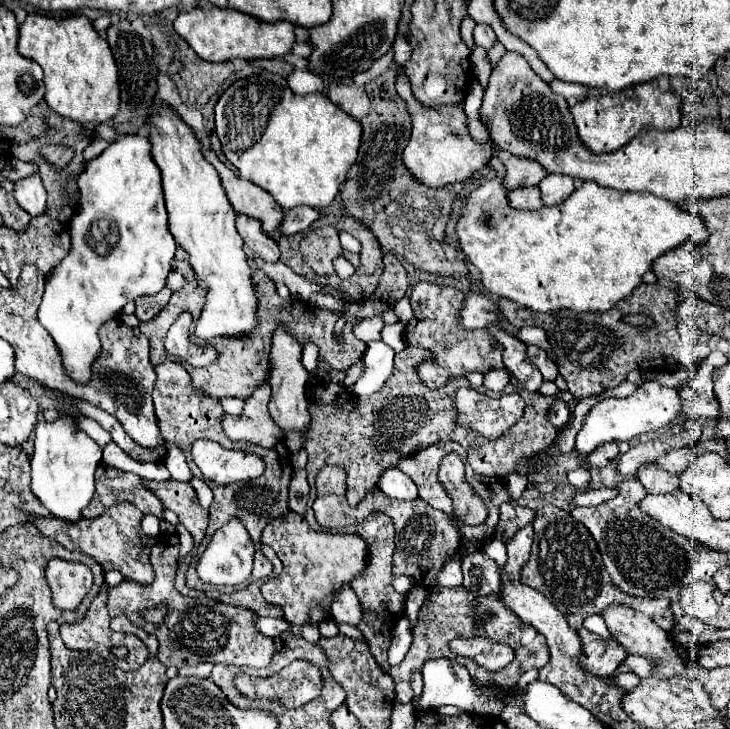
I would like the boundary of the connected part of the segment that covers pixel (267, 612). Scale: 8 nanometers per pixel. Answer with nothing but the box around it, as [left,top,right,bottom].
[202,579,284,616]

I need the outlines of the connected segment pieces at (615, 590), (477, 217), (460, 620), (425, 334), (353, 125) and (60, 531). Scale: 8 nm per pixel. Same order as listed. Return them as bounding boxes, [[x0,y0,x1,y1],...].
[[520,504,672,630],[456,152,706,312],[388,586,548,704],[406,282,504,388],[216,72,360,210],[34,502,154,584]]

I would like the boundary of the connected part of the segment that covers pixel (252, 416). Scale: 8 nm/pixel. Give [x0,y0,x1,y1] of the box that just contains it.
[222,382,284,448]

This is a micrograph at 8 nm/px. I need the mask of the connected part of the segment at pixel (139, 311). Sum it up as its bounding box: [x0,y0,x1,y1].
[134,288,172,322]

